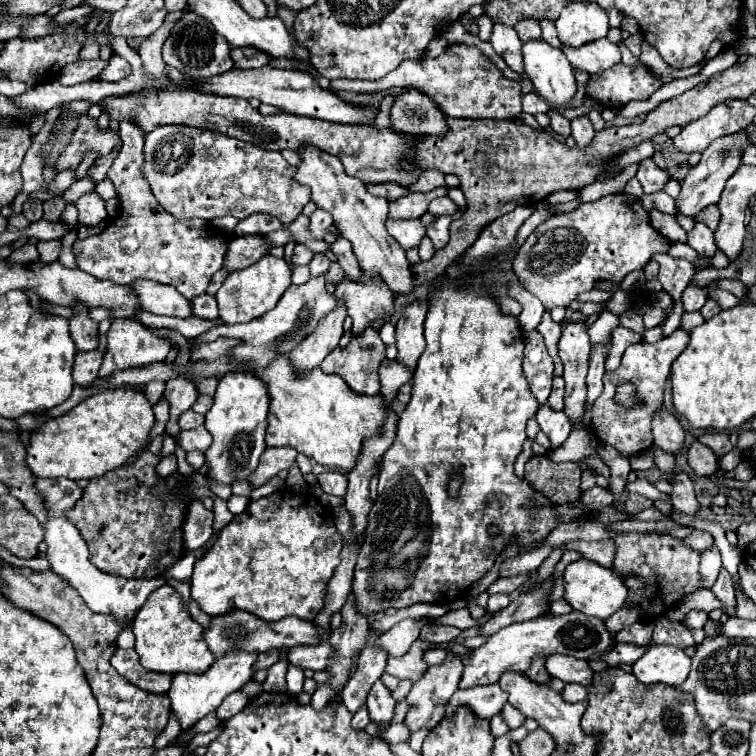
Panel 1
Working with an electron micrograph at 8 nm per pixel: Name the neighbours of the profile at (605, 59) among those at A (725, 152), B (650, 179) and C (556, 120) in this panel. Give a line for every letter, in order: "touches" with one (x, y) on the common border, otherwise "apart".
A: apart
B: apart
C: apart

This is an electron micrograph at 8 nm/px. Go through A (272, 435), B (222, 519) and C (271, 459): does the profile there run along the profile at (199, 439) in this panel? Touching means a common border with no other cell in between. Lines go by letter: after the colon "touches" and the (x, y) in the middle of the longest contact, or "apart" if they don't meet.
A: apart
B: apart
C: apart

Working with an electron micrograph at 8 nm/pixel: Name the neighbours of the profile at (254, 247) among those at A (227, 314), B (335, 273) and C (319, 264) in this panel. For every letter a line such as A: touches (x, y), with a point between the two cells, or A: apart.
A: touches (249, 265)
B: apart
C: apart

